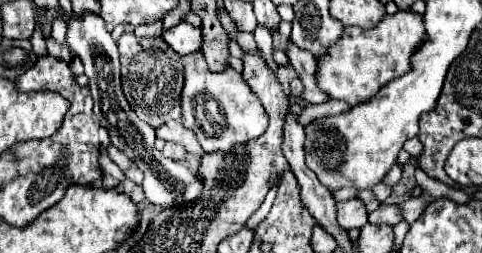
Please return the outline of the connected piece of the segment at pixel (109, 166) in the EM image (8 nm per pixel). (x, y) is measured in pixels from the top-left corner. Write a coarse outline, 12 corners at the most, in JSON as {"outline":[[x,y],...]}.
{"outline":[[100,149],[100,167],[120,183],[126,179],[108,151]]}

